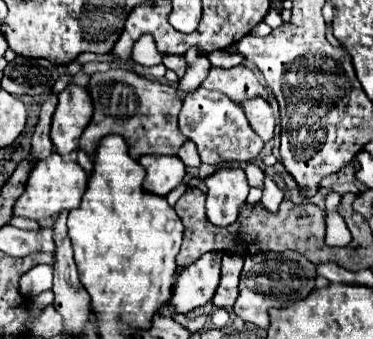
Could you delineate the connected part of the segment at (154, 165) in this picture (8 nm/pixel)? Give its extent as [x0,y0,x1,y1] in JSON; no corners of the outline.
[138,155,186,197]

